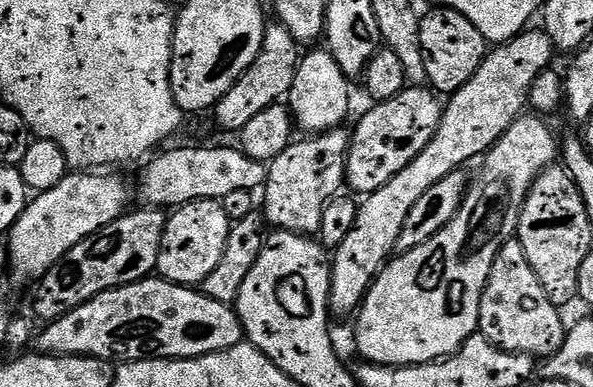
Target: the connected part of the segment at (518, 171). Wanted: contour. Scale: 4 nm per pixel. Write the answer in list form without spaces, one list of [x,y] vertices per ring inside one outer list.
[[[534,116],[520,117],[509,127],[509,131],[505,131],[503,138],[487,150],[481,161],[483,178],[473,195],[475,201],[468,200],[459,216],[424,245],[400,252],[394,260],[384,265],[357,314],[359,326],[355,329],[355,345],[364,362],[385,365],[389,369],[404,369],[407,365],[432,365],[435,361],[454,356],[469,338],[476,336],[483,295],[489,285],[487,276],[490,273],[492,276],[503,244],[516,236],[519,213],[523,210],[523,202],[535,178],[557,161],[555,152],[559,145],[550,127],[543,122],[546,120],[542,116]]]

